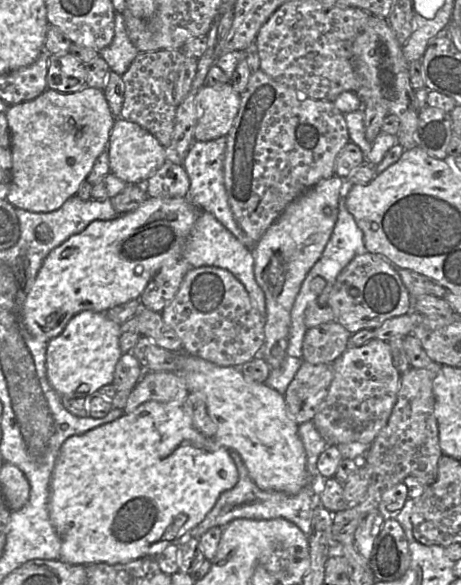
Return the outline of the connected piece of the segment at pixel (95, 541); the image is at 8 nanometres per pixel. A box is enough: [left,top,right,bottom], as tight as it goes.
[49,401,238,564]

